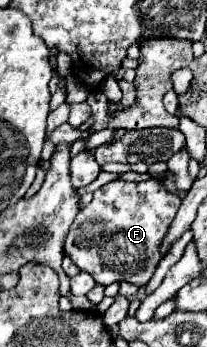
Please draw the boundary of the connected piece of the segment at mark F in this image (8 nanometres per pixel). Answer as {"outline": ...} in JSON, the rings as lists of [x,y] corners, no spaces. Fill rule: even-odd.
{"outline":[[[121,179],[111,181],[94,193],[94,199],[90,201],[90,205],[80,209],[66,237],[64,251],[66,255],[72,257],[72,261],[82,271],[90,273],[96,279],[96,283],[110,285],[114,281],[128,281],[138,287],[148,285],[148,281],[152,279],[158,267],[158,261],[162,259],[162,255],[158,253],[160,241],[166,235],[178,207],[180,207],[180,197],[174,193],[168,193],[166,187],[155,179],[143,182],[129,182]]]}

